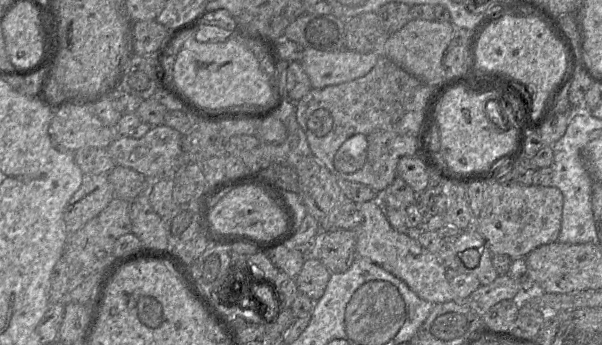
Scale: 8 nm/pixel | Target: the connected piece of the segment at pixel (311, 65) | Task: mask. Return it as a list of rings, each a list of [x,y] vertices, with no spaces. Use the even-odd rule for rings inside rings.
[[[304,48],[300,63],[312,88],[337,85],[366,75],[378,61],[379,55],[359,53],[348,49],[320,51]]]

